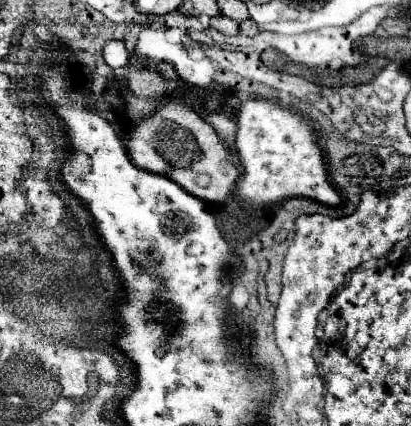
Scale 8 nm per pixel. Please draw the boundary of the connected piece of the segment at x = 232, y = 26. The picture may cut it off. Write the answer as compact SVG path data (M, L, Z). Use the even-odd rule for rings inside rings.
M215 16L209 20L209 26L227 34L227 36L233 36L233 34L239 34L239 24L231 18L223 18L223 16Z

